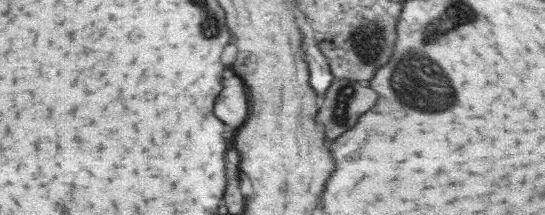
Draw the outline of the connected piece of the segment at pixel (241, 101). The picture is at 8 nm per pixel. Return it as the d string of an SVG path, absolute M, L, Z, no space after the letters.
M227 77L227 83L223 83L223 87L225 91L223 95L219 95L215 115L219 115L219 119L223 119L227 125L233 125L233 132L245 124L249 117L250 97L241 77Z

